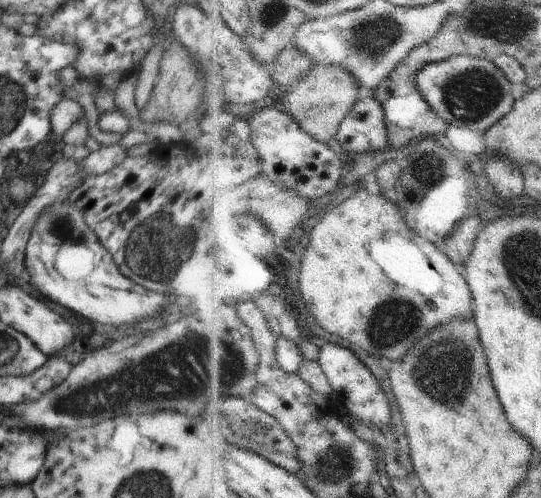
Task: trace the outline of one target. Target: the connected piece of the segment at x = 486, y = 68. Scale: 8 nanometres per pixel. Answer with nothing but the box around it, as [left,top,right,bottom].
[416,55,518,130]

